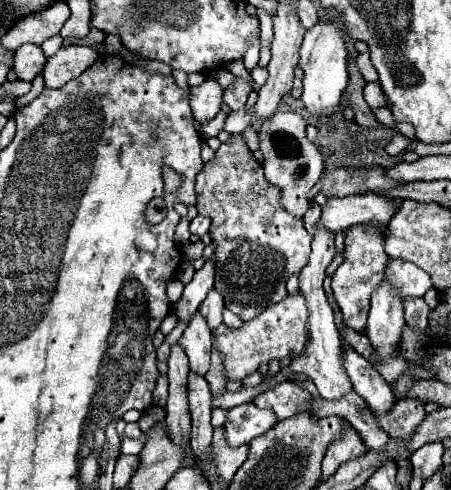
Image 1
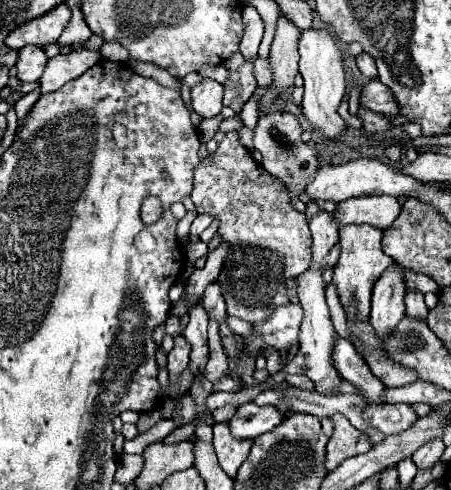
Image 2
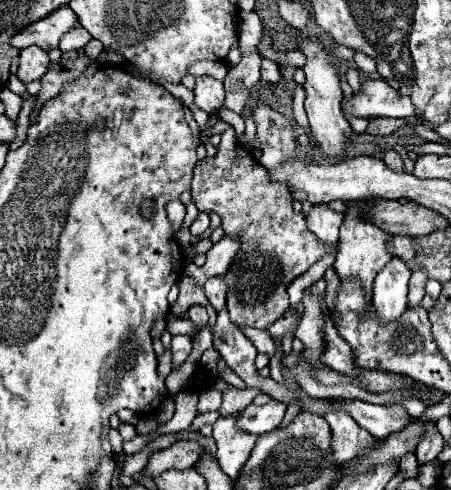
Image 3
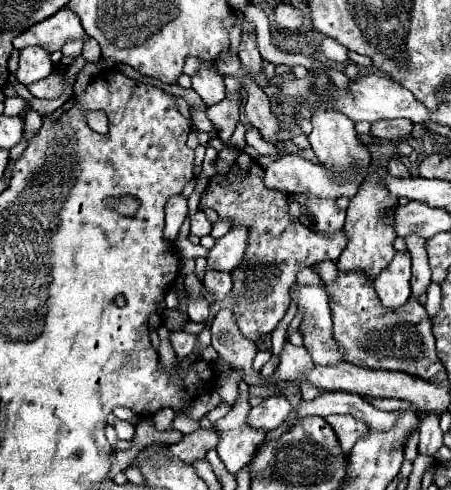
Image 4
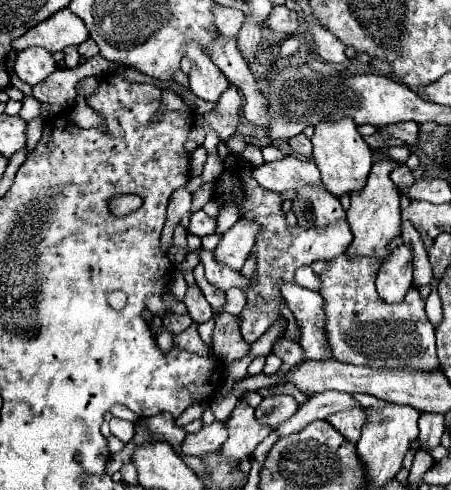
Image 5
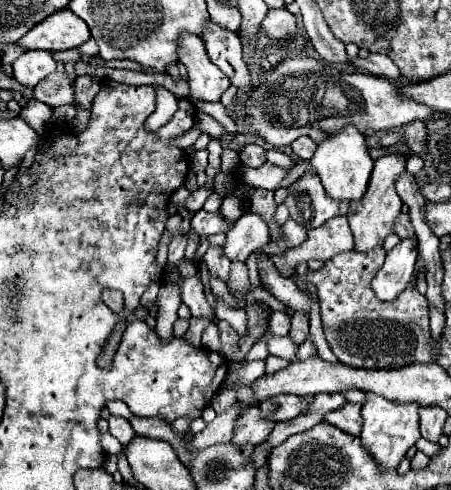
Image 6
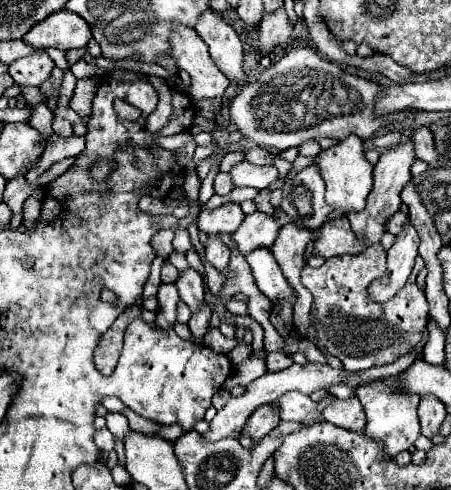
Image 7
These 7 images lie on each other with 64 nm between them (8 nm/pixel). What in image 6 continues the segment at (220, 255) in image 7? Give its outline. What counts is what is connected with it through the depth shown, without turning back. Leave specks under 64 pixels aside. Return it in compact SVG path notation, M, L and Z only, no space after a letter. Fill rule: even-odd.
M220 246L208 248L208 252L204 254L204 264L208 268L210 278L220 278L220 280L228 282L228 278L230 278L230 260L224 260L224 256L220 256ZM222 272L226 276L222 276Z

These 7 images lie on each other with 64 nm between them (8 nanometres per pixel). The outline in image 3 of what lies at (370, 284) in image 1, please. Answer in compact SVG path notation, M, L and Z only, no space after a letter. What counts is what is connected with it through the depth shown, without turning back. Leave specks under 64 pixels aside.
M352 208L346 214L344 224L340 226L340 242L338 242L338 254L336 254L334 270L336 270L340 280L360 280L368 300L372 300L372 282L374 282L376 274L392 260L392 256L386 250L388 238L390 236L384 230L380 230L374 224L370 224L368 220L360 218L358 208Z

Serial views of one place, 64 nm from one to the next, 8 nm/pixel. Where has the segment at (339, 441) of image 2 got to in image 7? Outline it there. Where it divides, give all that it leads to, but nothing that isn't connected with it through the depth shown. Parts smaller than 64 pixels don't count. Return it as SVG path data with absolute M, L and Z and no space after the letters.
M358 398L352 400L334 400L324 412L322 418L346 430L364 430L364 410Z

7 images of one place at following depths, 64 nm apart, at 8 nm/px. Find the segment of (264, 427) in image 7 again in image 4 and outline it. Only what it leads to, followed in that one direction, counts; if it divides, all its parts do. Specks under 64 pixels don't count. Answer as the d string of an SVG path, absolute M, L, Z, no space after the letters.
M243 380L238 386L240 391L238 402L224 418L214 422L214 428L220 434L216 450L230 474L236 474L240 468L248 466L256 448L266 438L266 432L256 432L254 428L248 428L248 424L244 424L244 416L248 414L250 408L249 386Z

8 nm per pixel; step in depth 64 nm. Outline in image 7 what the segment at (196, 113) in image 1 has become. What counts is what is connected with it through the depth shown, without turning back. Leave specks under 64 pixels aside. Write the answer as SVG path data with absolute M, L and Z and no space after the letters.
M178 28L172 34L172 58L178 68L190 74L190 98L220 98L230 80L216 68L208 46L192 28Z

